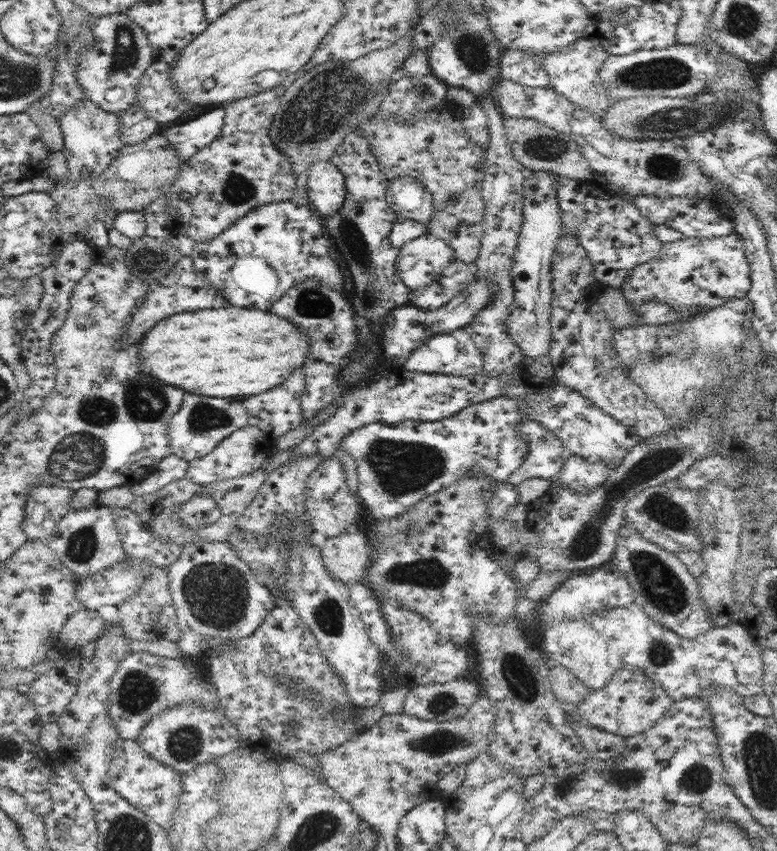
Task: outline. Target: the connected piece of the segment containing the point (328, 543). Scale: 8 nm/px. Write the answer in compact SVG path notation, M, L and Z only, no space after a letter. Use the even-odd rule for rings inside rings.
M351 530L320 543L322 562L334 579L348 586L364 582L373 554L364 532Z

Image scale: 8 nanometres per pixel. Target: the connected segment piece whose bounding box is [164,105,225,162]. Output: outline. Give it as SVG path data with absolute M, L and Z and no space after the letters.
M222 106L210 108L212 112L206 112L178 126L167 128L164 132L165 137L178 150L183 162L186 162L190 156L194 156L200 148L208 146L218 138L225 116L225 109Z

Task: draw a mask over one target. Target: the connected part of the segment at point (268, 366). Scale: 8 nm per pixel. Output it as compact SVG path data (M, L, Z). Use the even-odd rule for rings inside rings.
M258 308L182 312L160 320L140 342L142 370L202 396L252 396L280 386L310 354L308 335L286 318Z

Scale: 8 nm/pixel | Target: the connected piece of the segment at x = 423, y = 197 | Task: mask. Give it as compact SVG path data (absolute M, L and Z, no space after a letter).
M411 176L391 180L385 199L393 211L405 219L428 224L434 214L432 193L417 178Z

